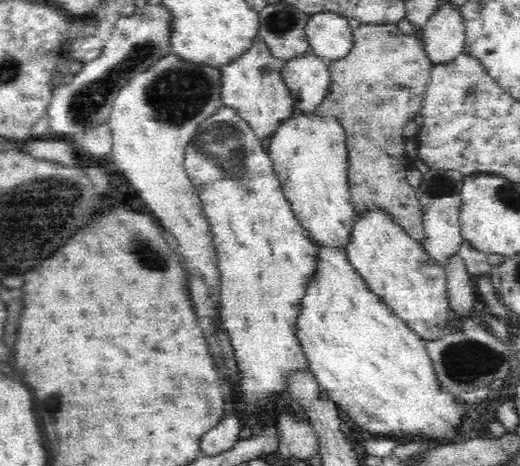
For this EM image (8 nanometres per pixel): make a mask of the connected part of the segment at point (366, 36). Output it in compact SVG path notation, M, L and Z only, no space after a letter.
M360 24L353 31L353 46L345 58L328 62L331 71L330 89L324 101L314 111L319 116L334 116L344 126L349 159L349 188L351 202L357 217L372 206L380 206L390 214L398 225L418 242L426 239L422 223L421 208L417 190L408 184L406 171L414 168L413 159L405 152L402 130L408 121L423 108L426 87L433 70L433 64L424 48L422 40L414 35L402 33L396 24Z

